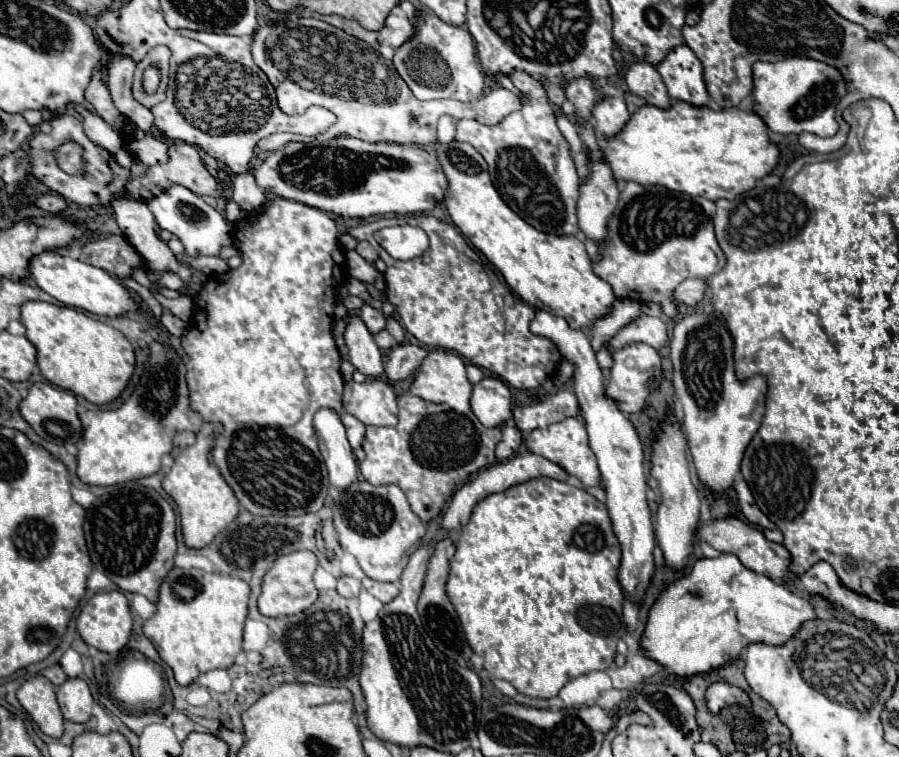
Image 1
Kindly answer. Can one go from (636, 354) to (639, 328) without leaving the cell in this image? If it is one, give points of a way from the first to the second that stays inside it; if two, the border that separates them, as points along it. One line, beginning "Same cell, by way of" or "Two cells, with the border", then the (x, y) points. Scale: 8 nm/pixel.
Two cells, with the border (607, 372), (614, 364), (614, 351), (630, 346), (632, 343), (651, 345), (654, 349), (661, 352)

